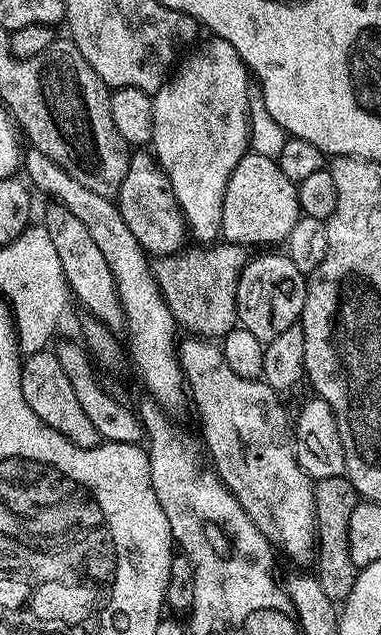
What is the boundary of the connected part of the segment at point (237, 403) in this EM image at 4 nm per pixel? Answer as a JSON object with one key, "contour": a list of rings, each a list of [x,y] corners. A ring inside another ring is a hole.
{"contour":[[[188,338],[188,341],[181,343],[178,348],[178,355],[180,358],[180,368],[182,371],[184,371],[184,378],[186,381],[186,388],[187,391],[190,393],[190,400],[192,403],[192,400],[194,403],[196,403],[196,412],[198,415],[200,415],[200,428],[202,431],[204,431],[204,444],[203,447],[206,449],[208,447],[208,452],[210,455],[212,455],[212,461],[210,460],[211,467],[214,469],[215,473],[217,476],[220,477],[220,481],[225,484],[229,490],[234,494],[234,498],[238,501],[238,503],[242,506],[242,510],[246,510],[246,514],[248,517],[252,519],[254,522],[254,526],[258,526],[258,530],[262,530],[262,534],[264,535],[265,538],[267,538],[270,543],[272,543],[273,546],[278,546],[279,551],[280,548],[282,551],[285,552],[286,555],[289,556],[290,559],[293,560],[294,563],[296,564],[308,564],[311,565],[313,561],[315,561],[316,558],[316,511],[314,510],[314,481],[311,476],[306,475],[304,471],[302,470],[302,466],[298,462],[298,458],[296,457],[296,446],[294,443],[294,428],[293,425],[290,423],[290,412],[288,416],[288,412],[286,409],[284,409],[284,404],[281,399],[281,397],[277,394],[277,392],[271,388],[270,385],[265,384],[263,382],[257,382],[254,380],[247,380],[246,378],[238,378],[238,374],[234,374],[234,370],[230,370],[230,366],[226,366],[226,358],[222,355],[222,353],[219,350],[219,347],[215,343],[209,342],[207,339],[204,338]]]}

